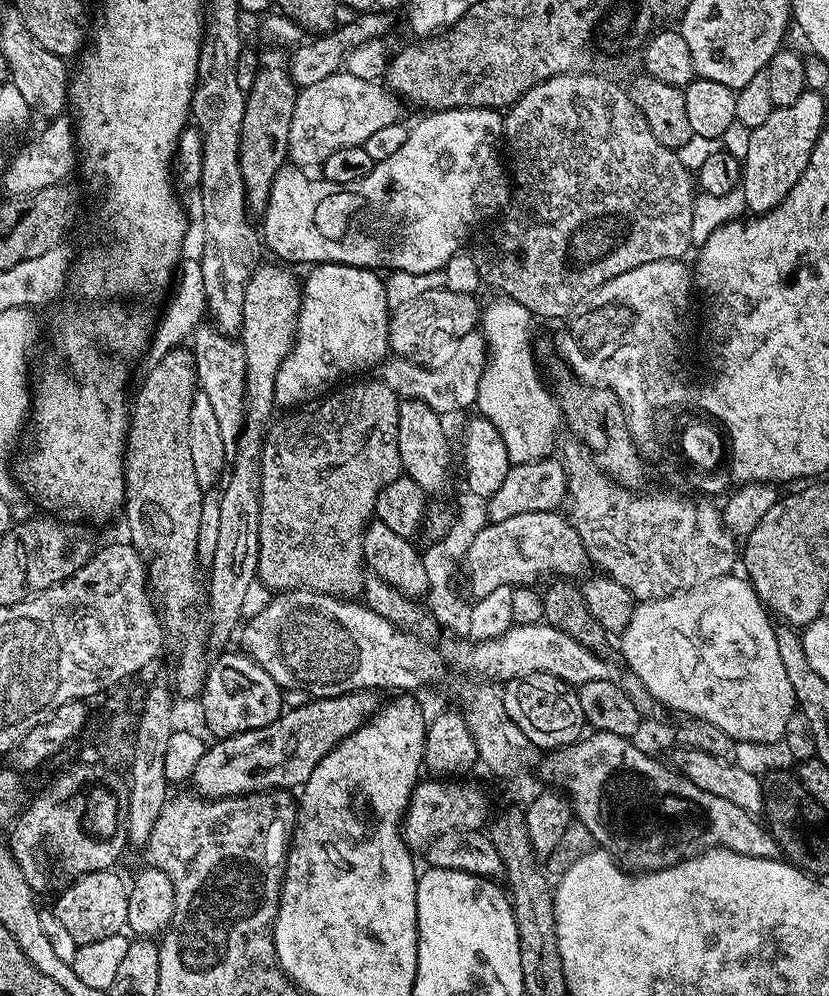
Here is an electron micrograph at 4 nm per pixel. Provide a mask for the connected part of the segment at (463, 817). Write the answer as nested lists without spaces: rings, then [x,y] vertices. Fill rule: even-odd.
[[[424,778],[412,792],[408,810],[404,814],[402,835],[409,848],[424,850],[442,834],[474,832],[483,829],[489,820],[488,796],[482,789],[472,786],[460,787],[456,782],[445,782],[440,778]]]

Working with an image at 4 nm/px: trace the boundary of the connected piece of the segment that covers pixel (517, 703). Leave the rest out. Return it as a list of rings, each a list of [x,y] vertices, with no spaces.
[[[526,674],[503,685],[506,713],[518,729],[540,750],[555,750],[571,746],[586,732],[580,693],[573,685],[554,678],[554,674]]]

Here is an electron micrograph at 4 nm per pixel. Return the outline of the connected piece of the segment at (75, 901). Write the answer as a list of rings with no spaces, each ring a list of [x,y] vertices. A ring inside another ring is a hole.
[[[116,870],[88,872],[84,876],[77,876],[56,900],[54,911],[58,922],[66,926],[78,946],[86,942],[98,942],[98,938],[110,938],[116,932],[124,932],[128,923],[128,890],[129,885]]]

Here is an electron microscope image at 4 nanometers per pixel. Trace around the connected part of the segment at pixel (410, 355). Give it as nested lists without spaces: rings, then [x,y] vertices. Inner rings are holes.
[[[446,287],[418,294],[414,302],[406,302],[391,313],[388,321],[389,349],[397,357],[417,362],[427,361],[428,355],[439,357],[449,345],[477,327],[482,308],[476,305],[476,299],[475,295],[458,294]]]

